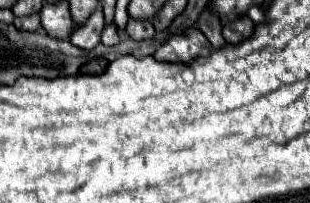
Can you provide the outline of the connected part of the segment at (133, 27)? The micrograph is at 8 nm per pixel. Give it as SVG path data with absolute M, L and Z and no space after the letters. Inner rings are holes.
M130 19L126 31L128 31L128 35L130 35L132 39L136 39L136 41L150 39L150 37L154 37L154 33L156 33L156 29L152 27L150 21L140 21L140 19Z

